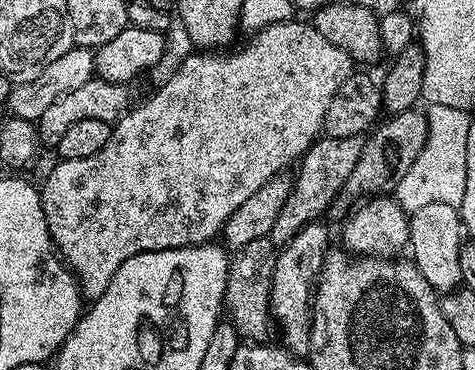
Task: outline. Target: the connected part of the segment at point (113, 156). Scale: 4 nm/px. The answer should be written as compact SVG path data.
M309 22L298 23L270 23L264 29L253 32L243 47L223 50L221 53L194 53L190 55L162 84L158 92L151 99L142 104L131 106L126 114L113 124L108 145L100 149L100 153L92 153L92 157L79 159L64 159L55 162L55 167L46 175L46 180L40 183L42 209L46 224L50 230L50 240L54 243L54 250L64 260L67 267L78 280L78 290L83 300L93 301L104 293L108 281L112 279L116 269L128 261L128 257L136 257L140 253L149 251L163 251L169 247L188 247L191 243L205 243L211 237L221 232L231 213L238 209L244 201L256 193L265 182L271 181L274 176L281 176L285 167L302 158L314 140L319 138L324 121L324 112L328 109L328 101L344 85L344 81L355 70L356 64L344 49L336 49L332 41L327 41Z

